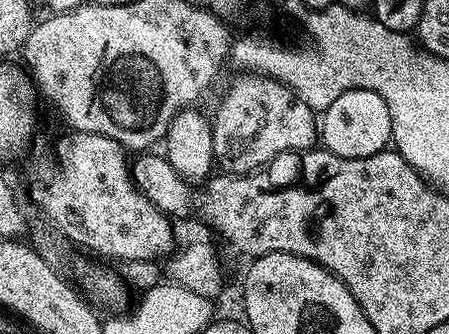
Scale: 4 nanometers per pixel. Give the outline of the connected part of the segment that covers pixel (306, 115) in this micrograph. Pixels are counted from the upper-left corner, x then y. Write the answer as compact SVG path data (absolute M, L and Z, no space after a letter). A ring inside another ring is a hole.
M236 75L227 93L210 117L214 163L218 171L233 176L258 173L262 164L283 156L286 152L302 154L317 144L317 116L284 84L267 76Z

